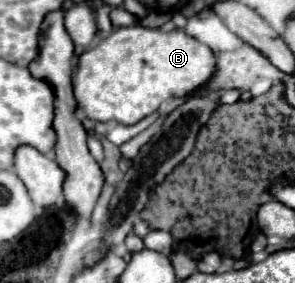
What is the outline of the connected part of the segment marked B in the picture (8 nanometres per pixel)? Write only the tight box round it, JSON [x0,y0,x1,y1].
[72,25,214,125]

